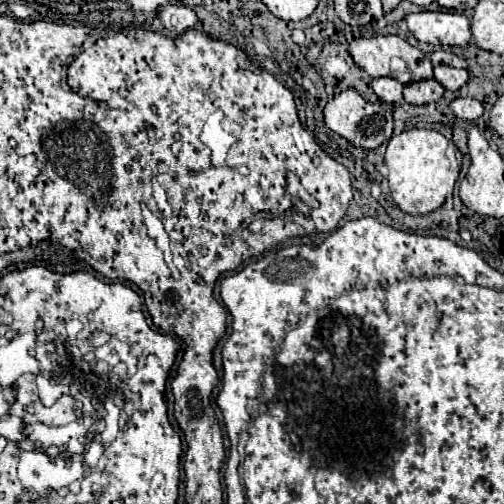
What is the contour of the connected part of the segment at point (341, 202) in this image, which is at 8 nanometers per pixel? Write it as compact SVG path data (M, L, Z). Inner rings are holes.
M308 139L308 161L314 161L318 157L318 163L310 163L310 179L304 179L304 187L316 197L318 205L316 209L310 211L310 217L316 223L316 229L326 233L326 231L334 231L338 221L344 217L350 201L352 201L352 185L350 185L350 173L344 165L336 163L332 157L328 157L314 139Z

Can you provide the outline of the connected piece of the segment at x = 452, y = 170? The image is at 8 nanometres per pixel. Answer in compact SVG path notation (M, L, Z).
M408 129L392 137L386 149L384 163L388 167L388 185L394 203L406 215L428 215L436 211L448 195L462 167L462 155L452 141L432 129Z

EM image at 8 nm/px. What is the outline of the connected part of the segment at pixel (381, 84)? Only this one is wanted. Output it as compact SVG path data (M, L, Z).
M390 77L372 79L372 89L382 103L392 103L392 105L402 103L402 89L404 87L396 79L390 79Z

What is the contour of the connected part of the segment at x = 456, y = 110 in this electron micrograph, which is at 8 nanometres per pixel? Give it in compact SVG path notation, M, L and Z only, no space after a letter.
M456 97L450 103L450 109L458 119L468 119L468 121L474 121L484 113L482 105L476 99L470 99L470 97Z

